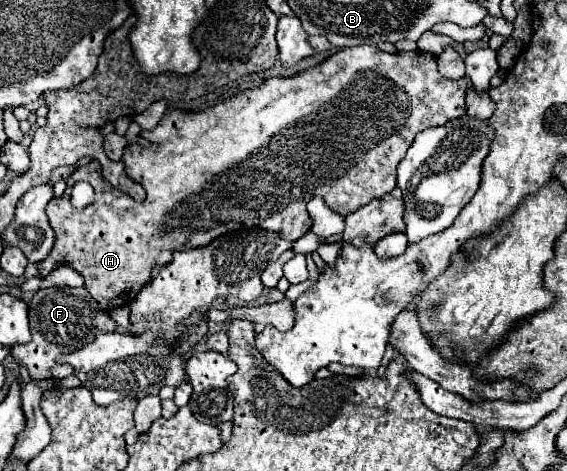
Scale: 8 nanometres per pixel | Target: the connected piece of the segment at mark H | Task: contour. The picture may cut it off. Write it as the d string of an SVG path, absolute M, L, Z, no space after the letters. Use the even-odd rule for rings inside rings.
M356 46L356 48L342 48L338 50L336 54L332 54L330 58L318 62L316 66L308 68L308 70L302 70L294 76L272 76L268 80L264 80L258 88L250 88L246 92L240 92L224 102L218 102L216 106L204 110L204 112L190 112L190 110L168 110L162 120L158 122L158 128L154 130L144 130L144 138L152 142L150 148L144 148L140 146L138 142L136 144L128 144L124 148L124 156L122 156L122 162L130 174L130 178L134 178L136 182L140 182L144 188L146 188L146 200L144 202L134 202L128 194L112 188L112 184L108 180L104 180L102 176L102 166L100 162L92 160L84 166L78 166L76 172L68 178L66 182L66 192L62 194L62 198L58 200L52 200L48 206L46 206L46 214L50 218L50 226L54 228L56 232L56 244L54 244L54 250L50 252L50 256L38 264L38 274L40 276L48 276L52 270L54 270L54 264L56 262L66 262L70 264L72 268L76 268L82 276L84 276L84 284L88 288L88 292L92 294L94 300L100 302L100 306L104 310L112 310L116 306L124 306L124 304L130 304L136 294L140 292L140 288L150 282L150 274L152 274L152 268L154 266L166 266L168 260L172 260L172 250L174 248L198 248L198 246L206 246L210 244L216 236L220 234L226 234L230 230L236 230L240 226L246 226L246 228L266 228L266 230L274 230L274 232L280 232L284 240L298 240L300 236L304 236L310 226L312 226L312 220L310 220L310 214L306 210L306 204L312 200L312 196L316 194L316 188L320 186L320 196L322 200L334 210L334 212L340 212L340 214L350 214L354 212L356 208L360 208L362 204L368 204L370 200L374 198L380 198L388 192L392 192L392 188L396 186L396 168L400 164L400 160L406 156L406 150L408 146L414 142L416 134L422 132L424 128L436 128L440 124L448 124L452 120L456 120L458 116L464 116L466 114L466 94L468 90L472 88L472 82L468 76L462 76L458 80L448 80L448 78L442 78L436 70L436 62L434 62L434 54L428 54L428 52L420 52L420 50L414 50L414 52L394 52L394 54L388 54L388 52L382 52L378 50L376 46ZM78 180L86 180L94 186L94 192L96 192L96 198L94 202L76 212L72 206L70 206L70 190L72 186L78 182Z

